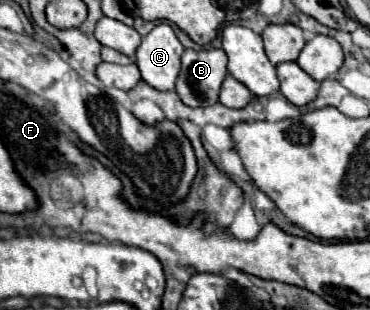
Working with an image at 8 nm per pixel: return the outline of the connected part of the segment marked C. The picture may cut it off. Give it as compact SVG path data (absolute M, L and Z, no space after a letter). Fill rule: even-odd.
M167 22L157 24L137 48L137 66L143 80L157 90L173 90L183 50L173 28Z

